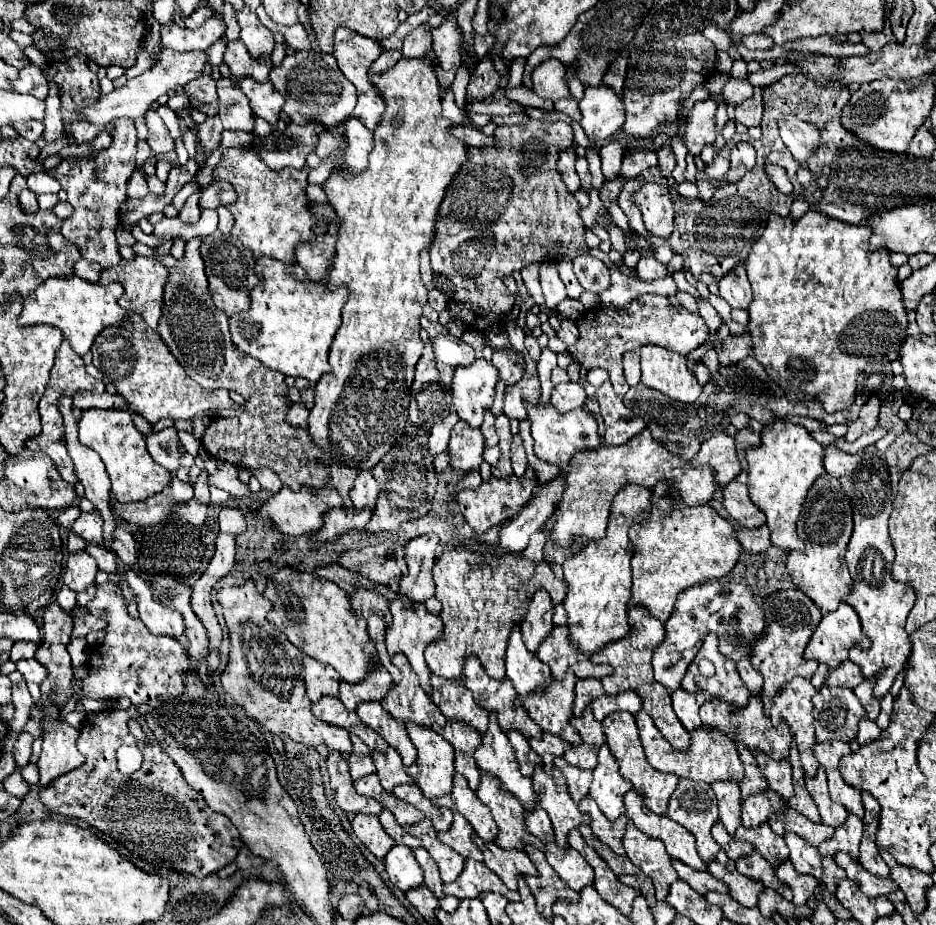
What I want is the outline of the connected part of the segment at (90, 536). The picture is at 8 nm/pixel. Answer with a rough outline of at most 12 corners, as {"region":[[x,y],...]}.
{"region":[[99,511],[81,513],[71,529],[89,543],[103,543]]}

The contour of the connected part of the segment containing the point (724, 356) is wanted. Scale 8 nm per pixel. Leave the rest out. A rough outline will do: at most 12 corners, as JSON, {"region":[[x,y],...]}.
{"region":[[749,333],[721,343],[719,365],[727,367],[751,355]]}

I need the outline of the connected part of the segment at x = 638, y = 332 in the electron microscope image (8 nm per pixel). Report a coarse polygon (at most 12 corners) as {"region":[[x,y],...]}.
{"region":[[663,295],[597,305],[569,353],[627,393],[623,353],[643,345],[687,355],[709,329]]}

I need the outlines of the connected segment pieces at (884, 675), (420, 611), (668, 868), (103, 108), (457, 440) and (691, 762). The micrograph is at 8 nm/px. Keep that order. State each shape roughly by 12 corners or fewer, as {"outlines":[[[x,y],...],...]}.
{"outlines":[[[825,447],[851,497],[847,595],[871,647],[849,659],[887,695],[911,655],[915,591],[891,577],[885,453]],[[391,599],[387,651],[409,659],[431,697],[423,651],[443,635],[441,617]],[[629,821],[627,857],[653,881],[665,901],[679,877],[663,841],[643,835]],[[163,49],[159,65],[101,95],[93,125],[143,117],[169,89],[203,73],[205,51]],[[459,421],[451,429],[449,465],[479,469],[483,435]],[[645,711],[635,715],[657,771],[693,781],[739,783],[743,763],[729,737],[705,727],[679,753]]]}

